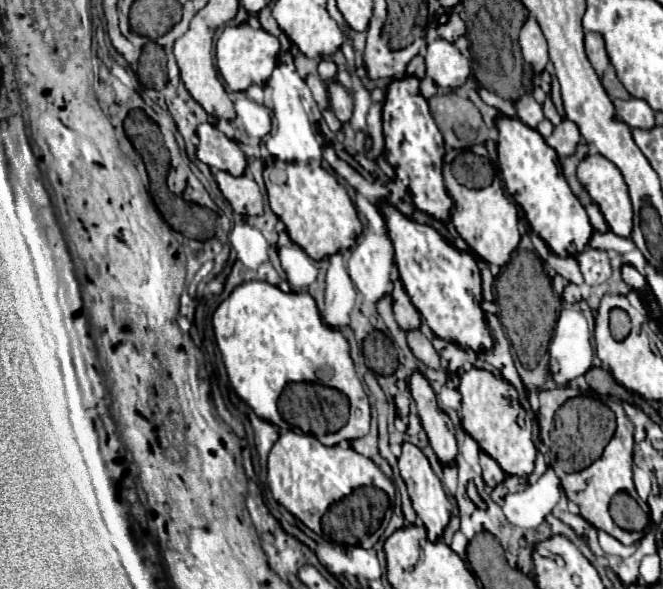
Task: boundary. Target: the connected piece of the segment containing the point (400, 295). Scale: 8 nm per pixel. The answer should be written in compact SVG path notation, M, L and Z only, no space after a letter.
M401 279L395 281L391 297L393 297L393 313L395 313L395 319L397 319L399 327L405 329L405 331L419 327L419 321L421 321L419 311L415 309L415 305L409 299L409 295L405 293L405 287L403 287Z

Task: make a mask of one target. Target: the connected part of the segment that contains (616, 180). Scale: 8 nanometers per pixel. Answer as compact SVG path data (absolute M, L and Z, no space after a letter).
M595 153L595 155L587 155L579 163L577 179L585 187L585 191L589 191L591 199L599 205L609 229L619 237L629 237L631 227L633 227L633 209L631 209L631 201L629 201L625 181L621 179L621 171L617 171L617 167L613 167L613 163L609 163L603 155Z

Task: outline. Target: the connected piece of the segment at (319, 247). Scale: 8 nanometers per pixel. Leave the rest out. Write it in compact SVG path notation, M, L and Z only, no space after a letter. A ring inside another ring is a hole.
M275 161L273 165L265 167L263 171L263 179L265 179L265 187L267 187L267 199L269 205L273 209L273 213L285 223L287 233L291 237L293 243L297 243L301 249L305 249L305 253L313 259L325 259L341 249L349 249L351 245L355 245L355 239L361 235L361 221L357 215L357 209L353 207L347 191L343 185L337 183L337 179L327 173L319 163L283 163L283 161ZM273 171L281 171L283 173L283 181L275 181L273 179Z

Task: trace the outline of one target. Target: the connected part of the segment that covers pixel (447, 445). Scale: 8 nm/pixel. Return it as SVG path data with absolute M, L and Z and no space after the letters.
M415 369L409 377L411 397L417 403L417 411L421 417L421 425L431 441L433 451L441 461L451 461L457 455L457 441L453 435L451 419L439 409L437 397L425 375Z

